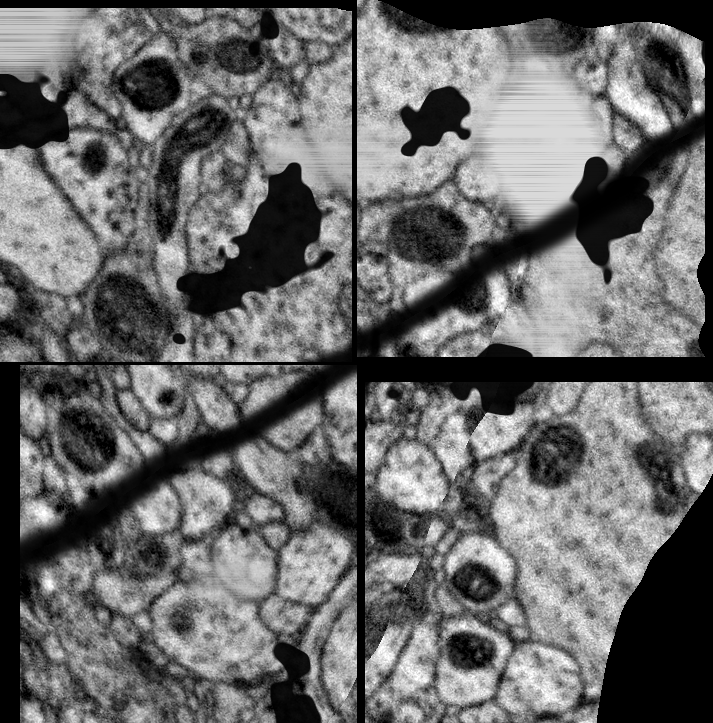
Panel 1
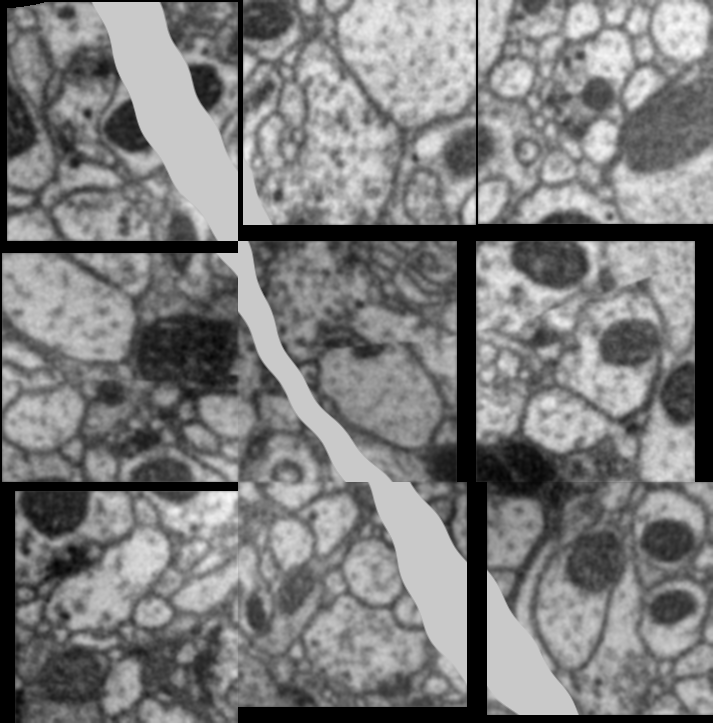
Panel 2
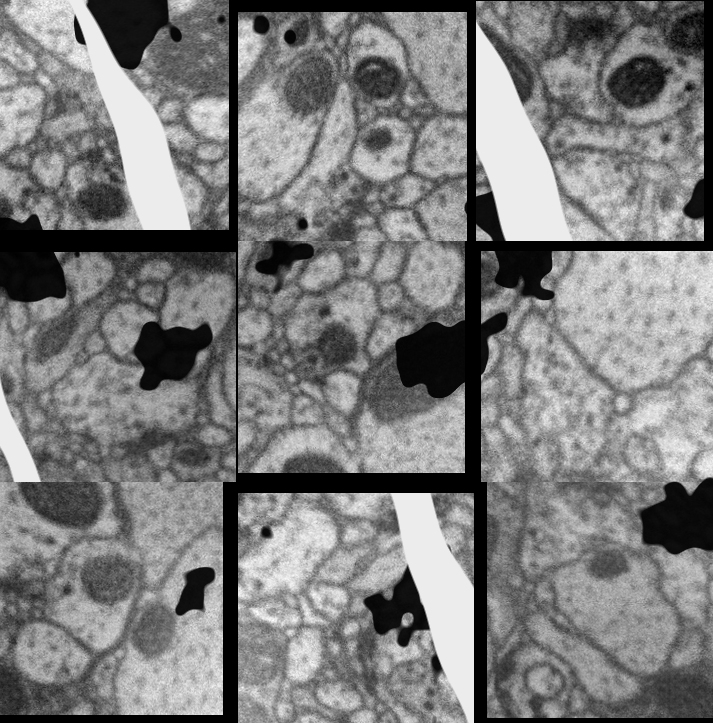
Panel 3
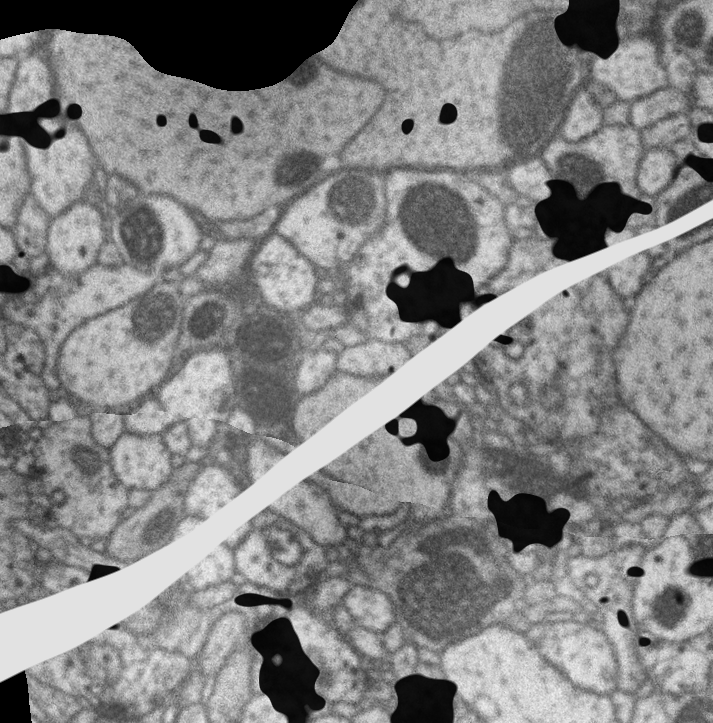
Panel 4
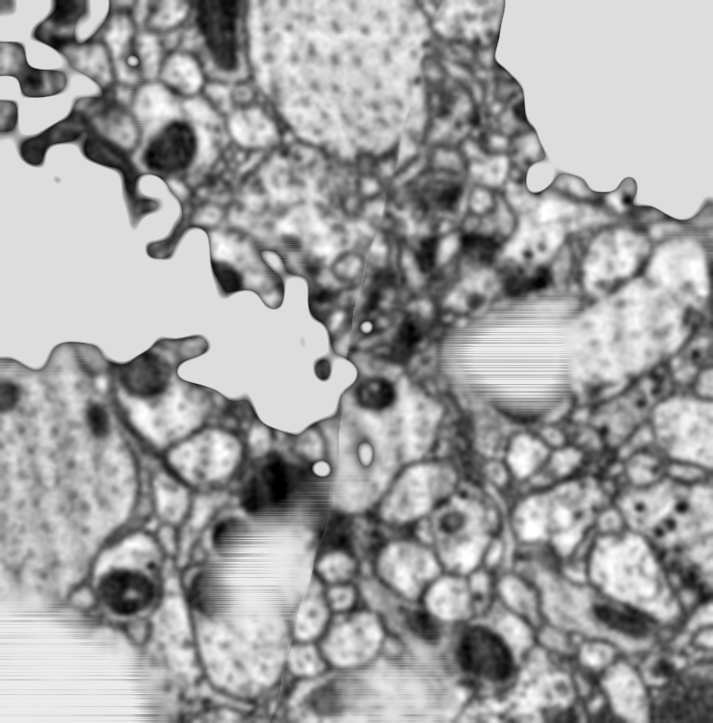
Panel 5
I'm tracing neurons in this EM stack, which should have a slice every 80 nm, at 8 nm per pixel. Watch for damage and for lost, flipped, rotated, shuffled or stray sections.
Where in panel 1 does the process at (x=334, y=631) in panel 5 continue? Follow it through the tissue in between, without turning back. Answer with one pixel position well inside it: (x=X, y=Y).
(x=245, y=565)

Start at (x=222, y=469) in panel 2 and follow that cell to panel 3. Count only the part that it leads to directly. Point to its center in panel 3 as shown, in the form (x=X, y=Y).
(x=220, y=175)

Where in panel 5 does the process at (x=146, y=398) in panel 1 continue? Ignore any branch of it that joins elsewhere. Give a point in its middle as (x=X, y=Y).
(x=526, y=453)

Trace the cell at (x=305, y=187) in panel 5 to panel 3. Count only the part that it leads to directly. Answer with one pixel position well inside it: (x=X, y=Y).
(x=706, y=408)

